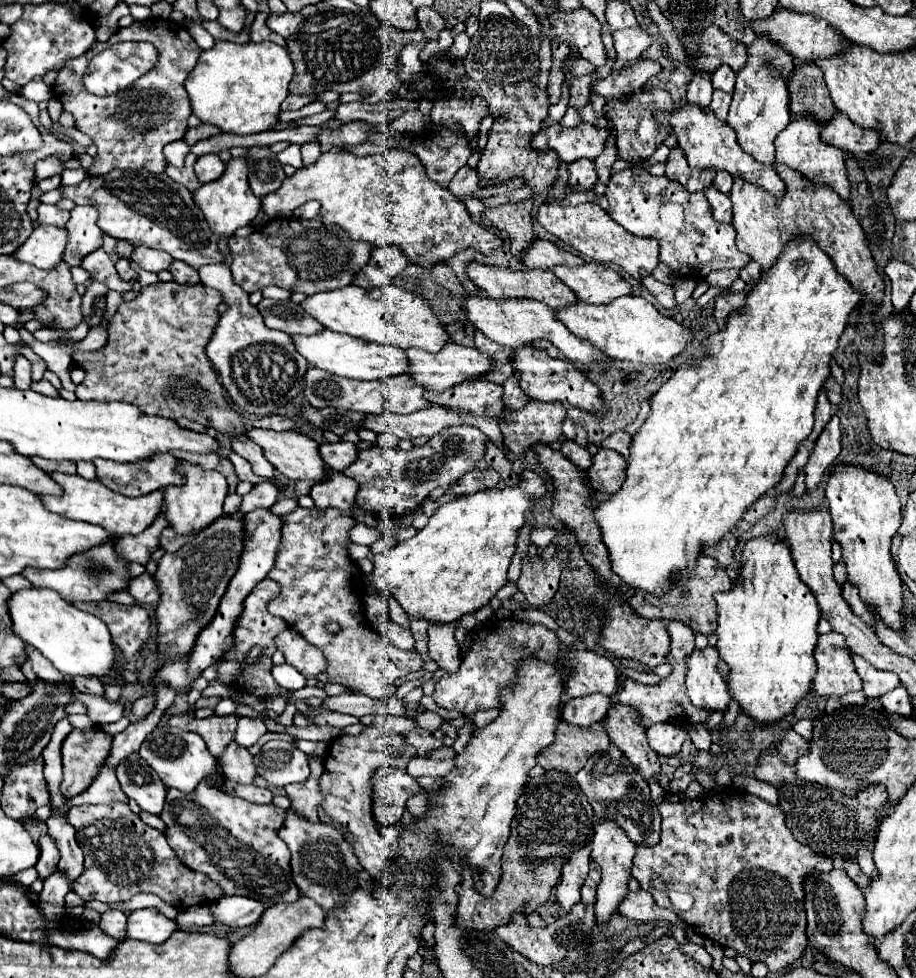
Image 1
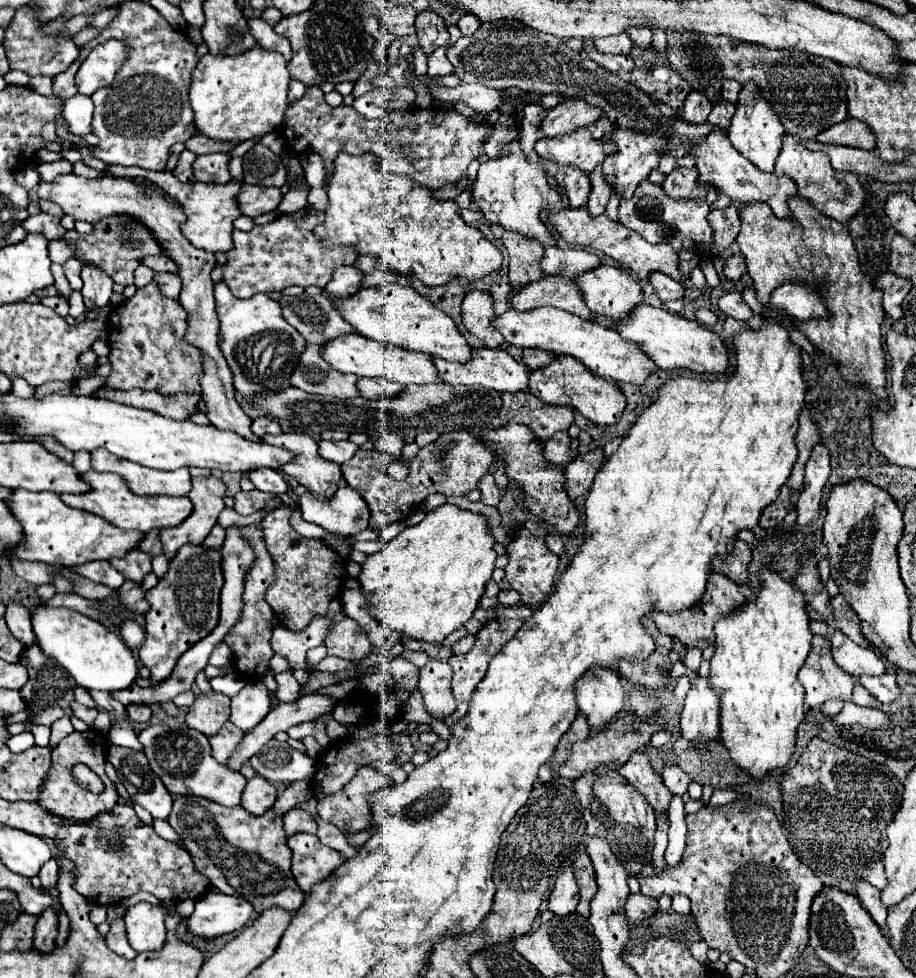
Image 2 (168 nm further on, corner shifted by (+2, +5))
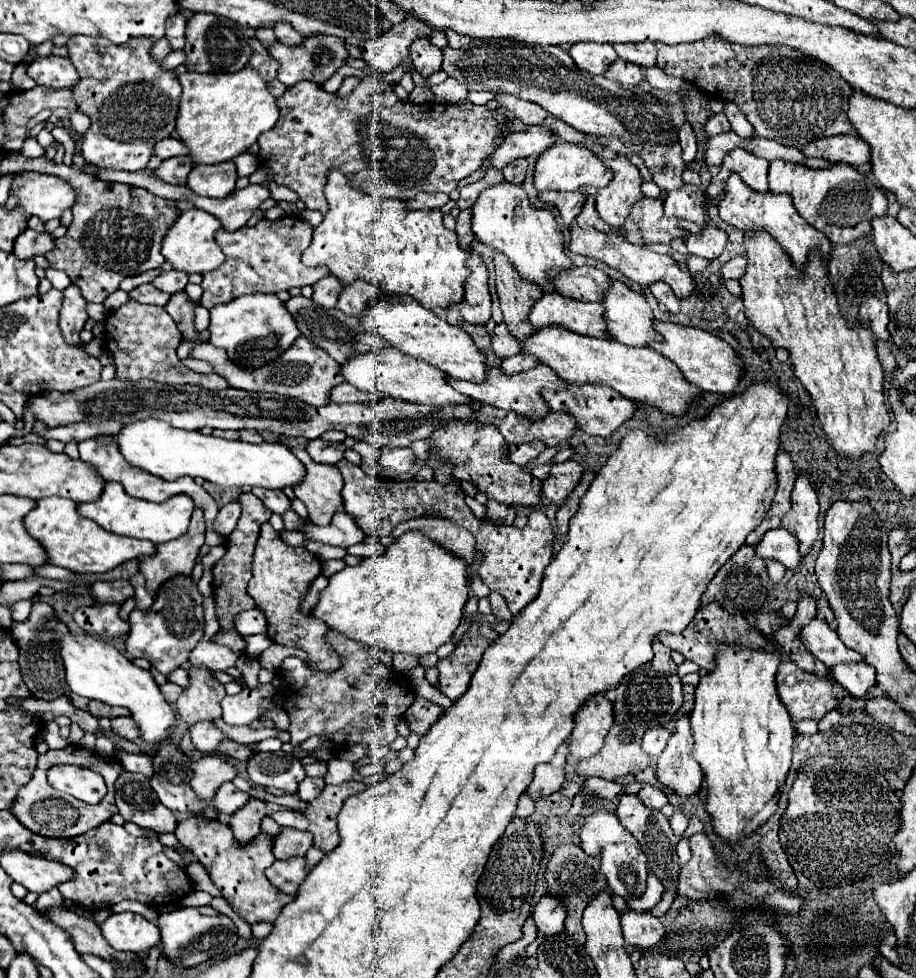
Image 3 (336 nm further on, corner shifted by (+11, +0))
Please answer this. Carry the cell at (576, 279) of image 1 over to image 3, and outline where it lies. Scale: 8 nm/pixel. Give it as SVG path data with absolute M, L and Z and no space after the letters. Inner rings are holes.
M612 280L612 288L608 288L608 296L604 296L602 304L606 308L604 318L608 324L608 332L614 340L628 344L628 346L648 346L650 342L662 342L662 334L654 330L654 314L644 294L634 292L624 282Z

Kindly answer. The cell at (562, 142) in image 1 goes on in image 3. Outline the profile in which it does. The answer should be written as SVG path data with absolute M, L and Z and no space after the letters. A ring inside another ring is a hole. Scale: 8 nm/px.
M554 144L548 150L542 152L542 156L536 162L536 174L534 174L534 186L538 192L544 190L580 190L582 186L602 188L612 180L612 172L604 168L602 160L588 152L586 148L580 148L578 144Z

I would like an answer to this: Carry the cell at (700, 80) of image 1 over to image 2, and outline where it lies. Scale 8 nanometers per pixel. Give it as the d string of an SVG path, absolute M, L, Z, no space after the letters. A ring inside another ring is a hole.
M691 91L683 105L683 119L691 123L705 123L711 111L711 101L703 91Z

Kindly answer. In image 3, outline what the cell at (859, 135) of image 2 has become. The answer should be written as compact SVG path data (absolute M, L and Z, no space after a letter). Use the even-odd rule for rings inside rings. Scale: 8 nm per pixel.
M854 134L814 140L804 146L802 154L808 158L824 158L828 162L840 162L850 166L870 162L870 146L860 136Z

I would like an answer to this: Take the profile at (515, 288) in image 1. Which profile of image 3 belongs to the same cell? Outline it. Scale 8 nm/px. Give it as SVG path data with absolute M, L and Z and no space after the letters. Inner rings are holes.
M544 294L530 312L530 322L536 330L546 326L562 326L582 336L610 338L604 322L604 306L584 304L562 294Z

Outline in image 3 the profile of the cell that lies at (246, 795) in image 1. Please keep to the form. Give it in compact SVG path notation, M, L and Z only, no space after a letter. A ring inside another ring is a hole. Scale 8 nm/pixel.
M250 798L250 802L230 816L230 828L234 838L246 846L260 834L260 822L266 816L266 802Z

